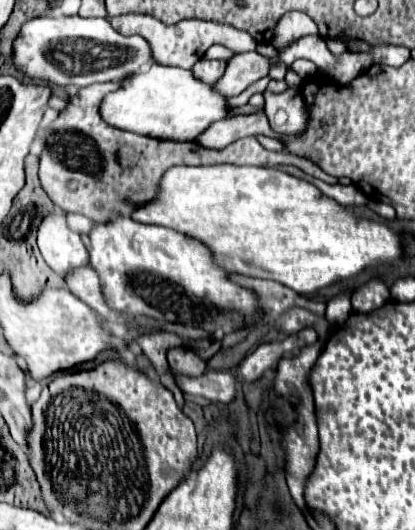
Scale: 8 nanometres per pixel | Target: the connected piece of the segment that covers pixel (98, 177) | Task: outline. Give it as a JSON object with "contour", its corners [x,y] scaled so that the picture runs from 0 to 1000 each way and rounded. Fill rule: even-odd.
{"contour":[[[229,157],[166,179],[161,202],[123,232],[123,255],[113,277],[99,289],[94,338],[123,379],[152,398],[176,398],[214,409],[229,421],[253,421],[282,406],[316,406],[330,387],[354,383],[378,364],[378,345],[417,311],[508,311],[508,308],[566,308],[566,311],[706,311],[730,326],[807,349],[817,338],[788,330],[773,315],[745,300],[701,292],[692,285],[643,285],[614,258],[571,262],[542,281],[494,281],[480,270],[417,270],[369,258],[340,258],[311,247],[277,243],[248,232],[239,217],[239,187],[272,172],[287,157]],[[161,342],[171,349],[161,349]]]}

